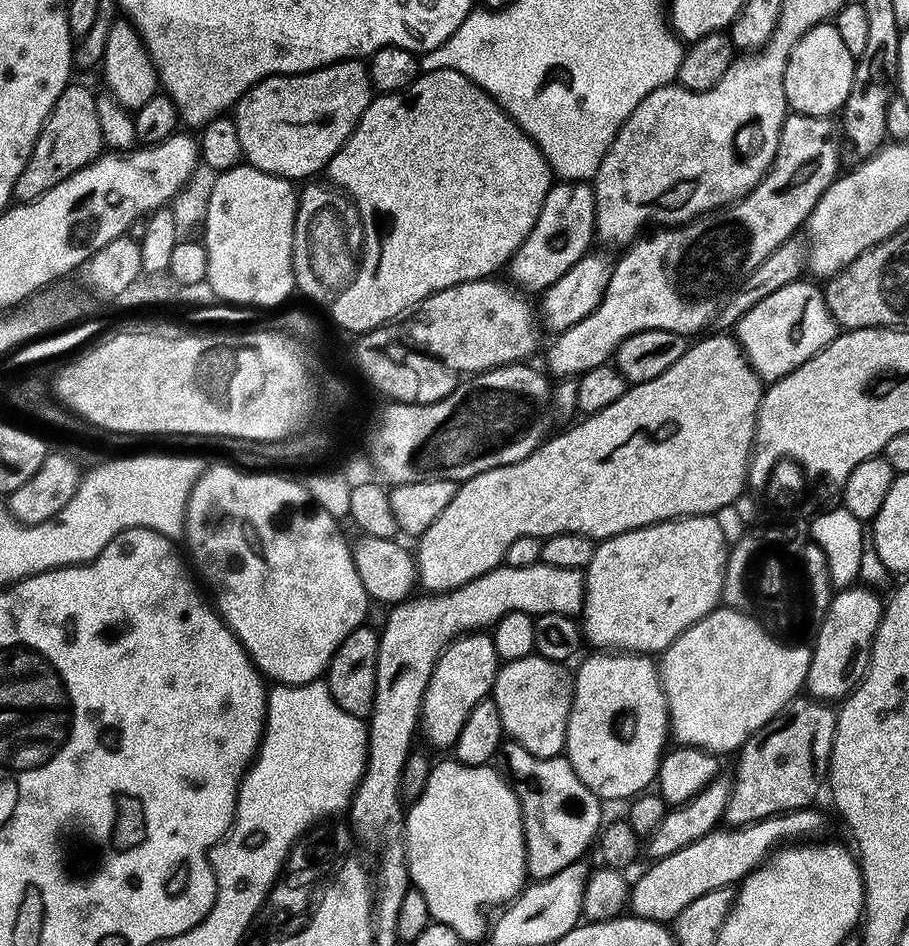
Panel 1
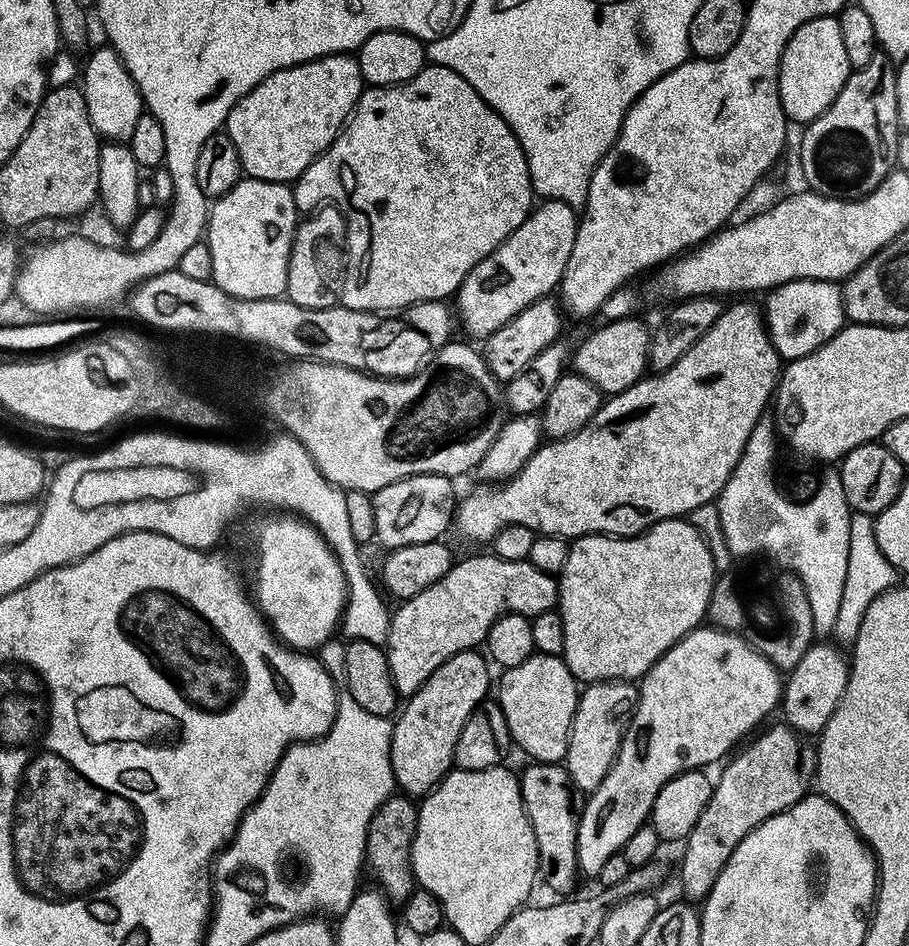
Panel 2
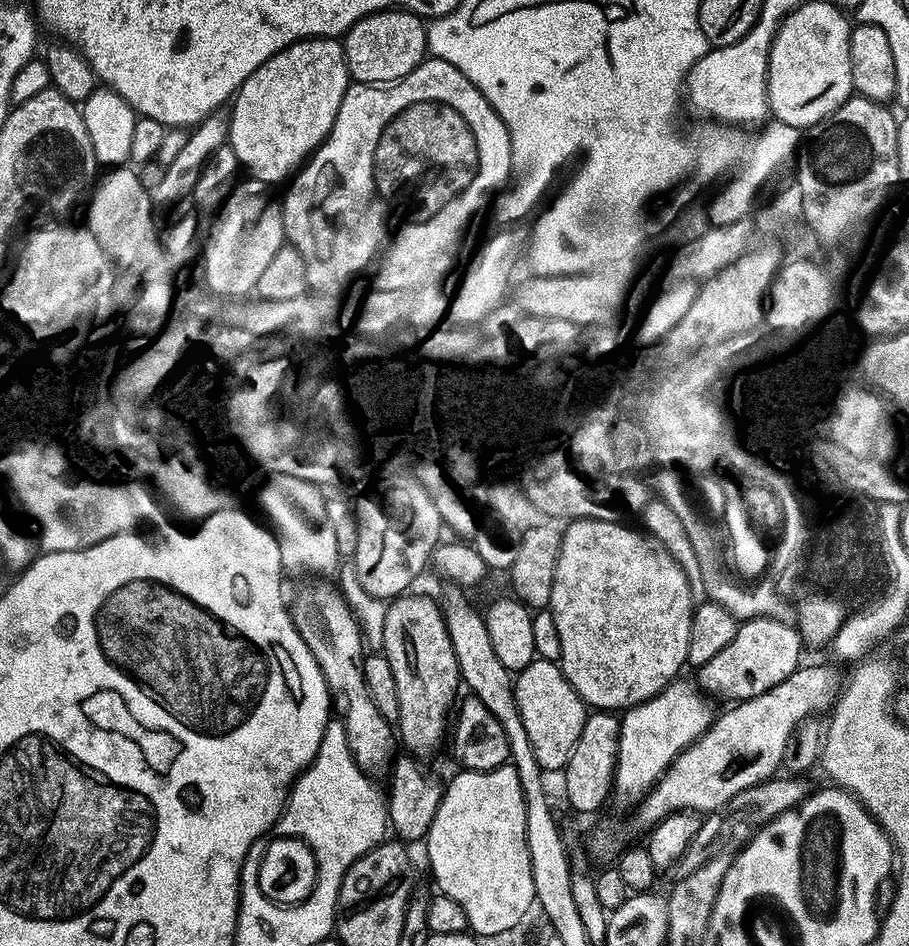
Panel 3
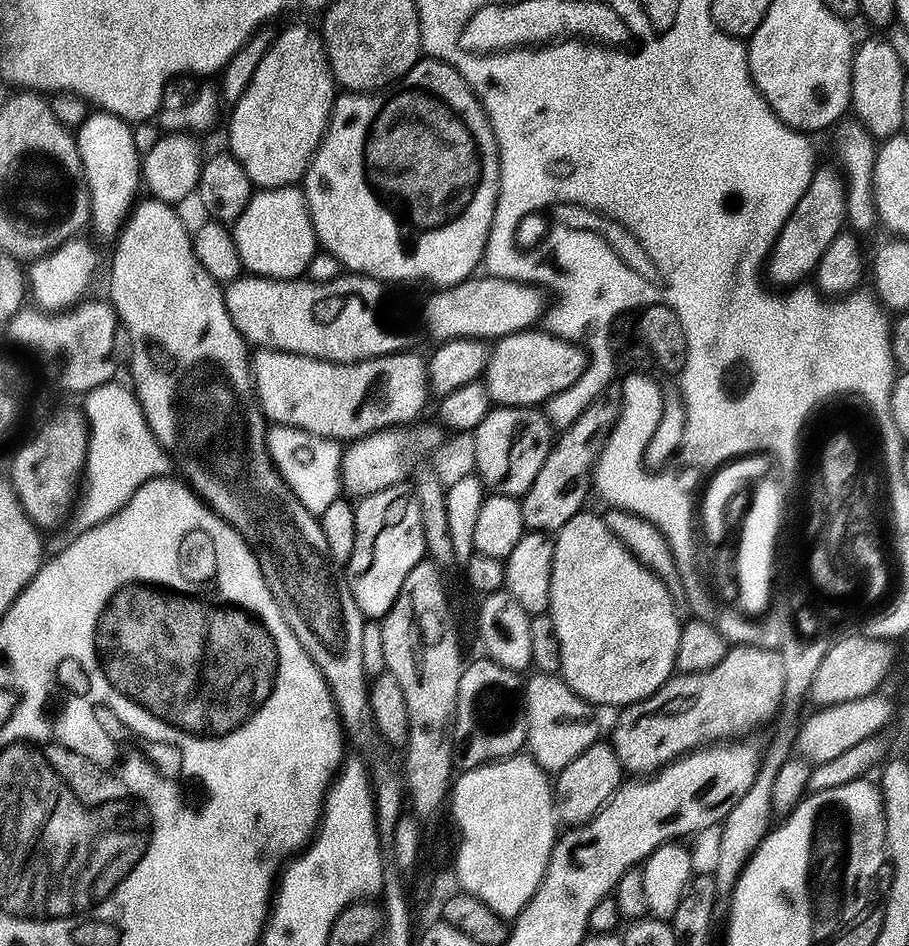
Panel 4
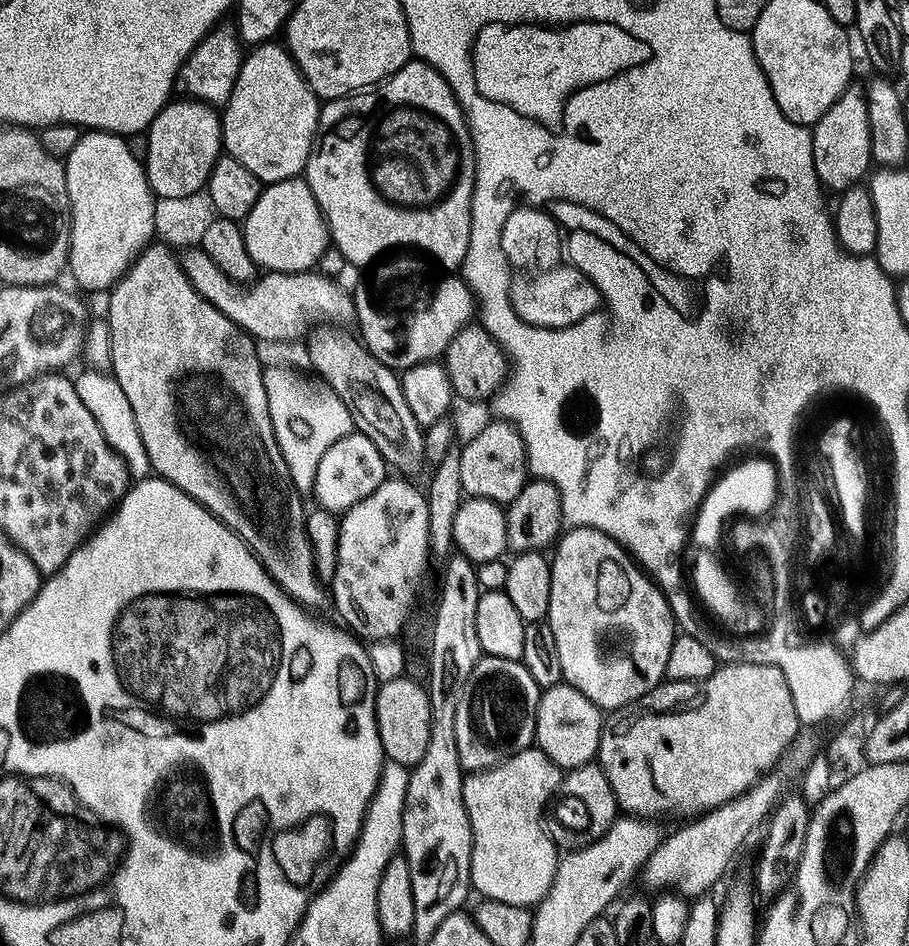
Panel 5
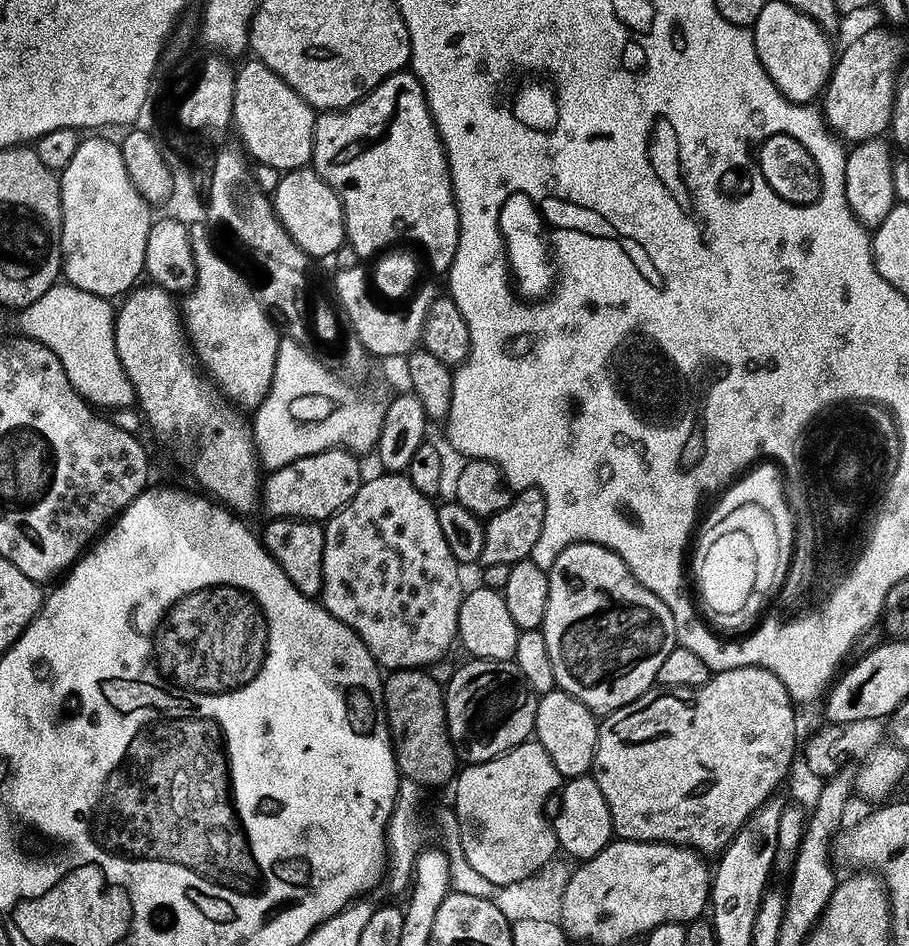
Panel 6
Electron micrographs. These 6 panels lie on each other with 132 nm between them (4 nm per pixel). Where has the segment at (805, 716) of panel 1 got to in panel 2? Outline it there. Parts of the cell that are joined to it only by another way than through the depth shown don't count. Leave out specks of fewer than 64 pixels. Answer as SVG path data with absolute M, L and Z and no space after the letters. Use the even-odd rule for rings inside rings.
M777 722L723 765L724 773L720 781L715 781L710 802L706 802L682 848L682 863L678 868L680 888L689 896L685 896L689 901L700 902L707 897L731 852L748 832L752 832L768 817L777 816L804 799L806 789L804 776L800 773L799 739L801 737L787 724Z

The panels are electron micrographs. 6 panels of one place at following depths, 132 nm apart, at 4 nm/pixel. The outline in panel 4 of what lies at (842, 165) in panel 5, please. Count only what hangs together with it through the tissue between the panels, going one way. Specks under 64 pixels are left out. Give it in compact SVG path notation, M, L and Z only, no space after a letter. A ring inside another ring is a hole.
M817 167L812 173L810 186L806 186L806 194L794 206L794 210L786 218L782 230L776 236L770 255L766 260L766 276L780 286L796 286L813 275L816 263L826 254L826 246L834 242L834 238L845 227L848 214L846 185L841 173L835 167Z

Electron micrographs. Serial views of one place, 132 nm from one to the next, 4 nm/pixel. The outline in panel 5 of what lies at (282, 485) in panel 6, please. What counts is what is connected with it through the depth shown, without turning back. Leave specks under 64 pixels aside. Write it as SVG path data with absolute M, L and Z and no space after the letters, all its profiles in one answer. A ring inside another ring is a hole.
M353 430L346 438L334 442L326 454L322 454L314 483L315 503L327 512L343 514L379 486L382 479L380 471L385 471L385 468L384 459L378 454L378 446L374 446L366 434Z

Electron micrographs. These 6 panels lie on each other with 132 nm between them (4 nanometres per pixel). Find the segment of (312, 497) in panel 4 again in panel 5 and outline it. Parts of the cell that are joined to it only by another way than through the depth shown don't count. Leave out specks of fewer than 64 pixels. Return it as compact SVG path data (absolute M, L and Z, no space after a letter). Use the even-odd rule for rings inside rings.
M269 363L264 370L274 438L288 467L288 479L297 489L313 487L322 454L326 454L334 442L346 438L354 428L350 410L342 398L338 398L338 394L334 394L327 384L312 380L307 380L292 368L279 368L276 364Z

